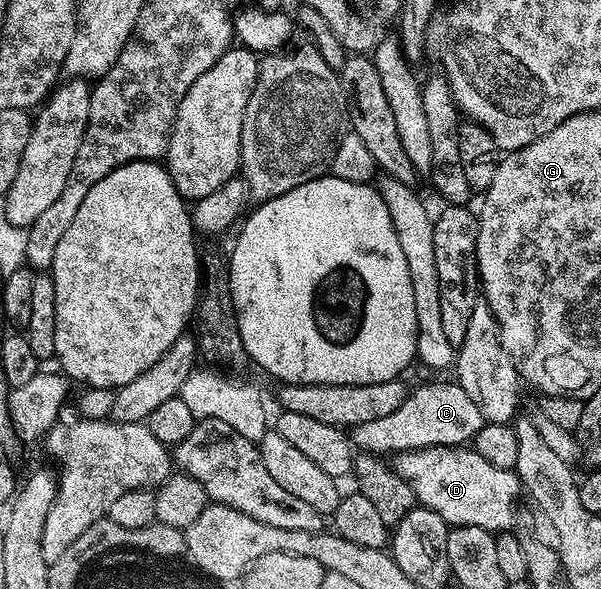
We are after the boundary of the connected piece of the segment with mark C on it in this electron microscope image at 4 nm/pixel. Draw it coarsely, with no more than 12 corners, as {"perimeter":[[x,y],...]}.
{"perimeter":[[458,381],[414,387],[389,416],[350,427],[380,456],[459,448],[485,423]]}

